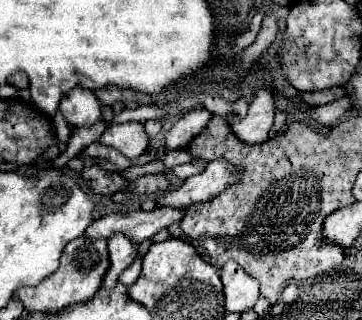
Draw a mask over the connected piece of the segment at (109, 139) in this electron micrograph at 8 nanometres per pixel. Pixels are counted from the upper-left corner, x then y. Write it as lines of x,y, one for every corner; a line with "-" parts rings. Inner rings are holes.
113,123
97,139
97,143
107,145
107,147
113,147
113,149
121,151
125,157
135,159
135,157
139,157
145,151
149,139
147,139
141,123
123,123
123,125

